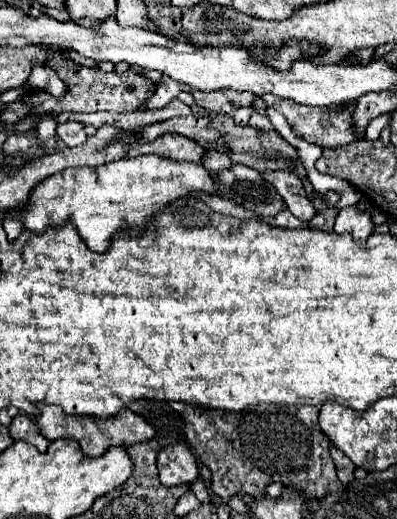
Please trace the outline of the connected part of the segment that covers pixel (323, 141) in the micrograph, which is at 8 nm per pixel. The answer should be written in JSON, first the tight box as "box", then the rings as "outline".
{"box":[262,94,354,148],"outline":[[[272,94],[262,96],[262,100],[266,102],[268,108],[274,108],[278,112],[284,114],[284,118],[288,120],[290,128],[296,132],[298,138],[318,144],[320,148],[336,148],[336,146],[346,146],[350,142],[354,142],[354,130],[350,130],[350,118],[352,118],[352,110],[354,110],[354,102],[346,102],[342,106],[322,106],[322,108],[314,108],[314,106],[302,106],[290,100],[278,100]]]}

